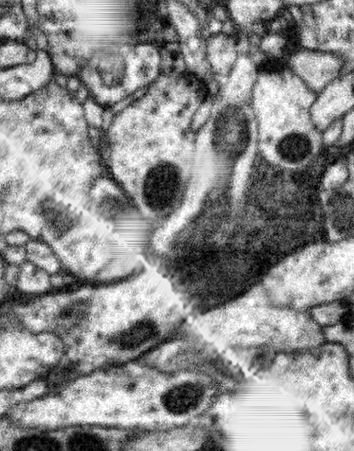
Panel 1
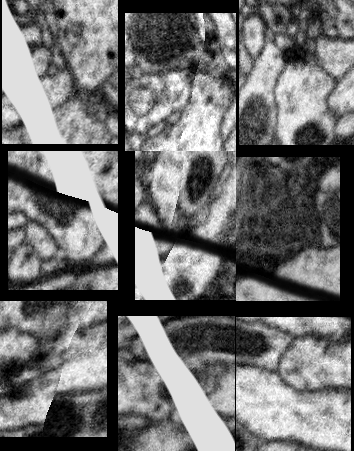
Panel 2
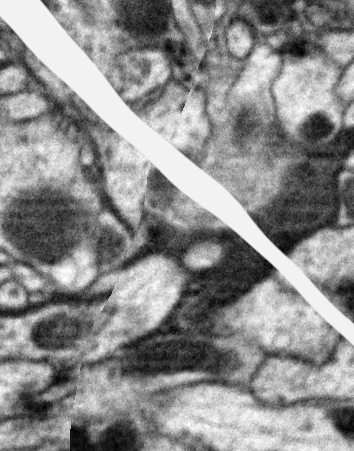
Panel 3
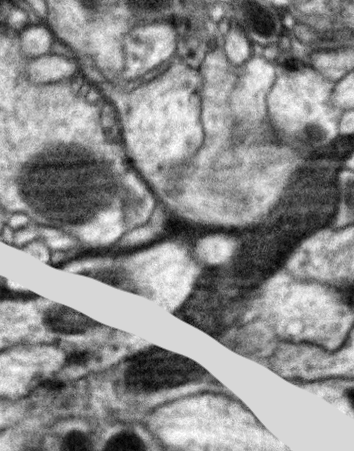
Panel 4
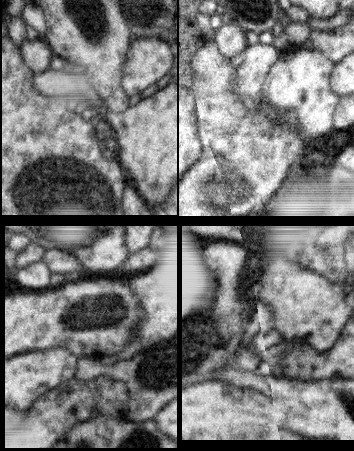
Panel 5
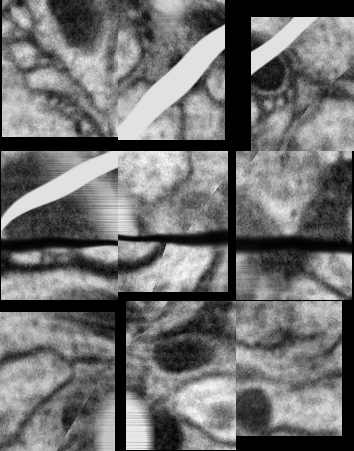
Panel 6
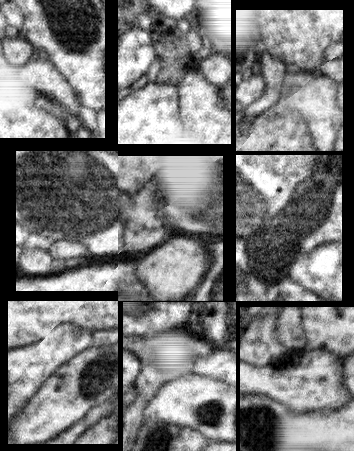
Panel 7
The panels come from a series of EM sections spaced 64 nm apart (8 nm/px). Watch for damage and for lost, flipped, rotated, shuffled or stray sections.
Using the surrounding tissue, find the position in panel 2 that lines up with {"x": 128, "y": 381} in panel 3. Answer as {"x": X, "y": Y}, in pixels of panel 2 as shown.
{"x": 134, "y": 372}

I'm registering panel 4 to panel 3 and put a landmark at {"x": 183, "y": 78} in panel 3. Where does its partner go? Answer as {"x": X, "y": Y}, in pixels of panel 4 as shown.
{"x": 188, "y": 55}

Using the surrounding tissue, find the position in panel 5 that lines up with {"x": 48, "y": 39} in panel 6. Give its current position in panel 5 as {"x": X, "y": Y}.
{"x": 63, "y": 42}

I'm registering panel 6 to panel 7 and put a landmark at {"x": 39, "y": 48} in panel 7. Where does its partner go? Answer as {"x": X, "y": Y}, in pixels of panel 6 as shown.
{"x": 50, "y": 51}

